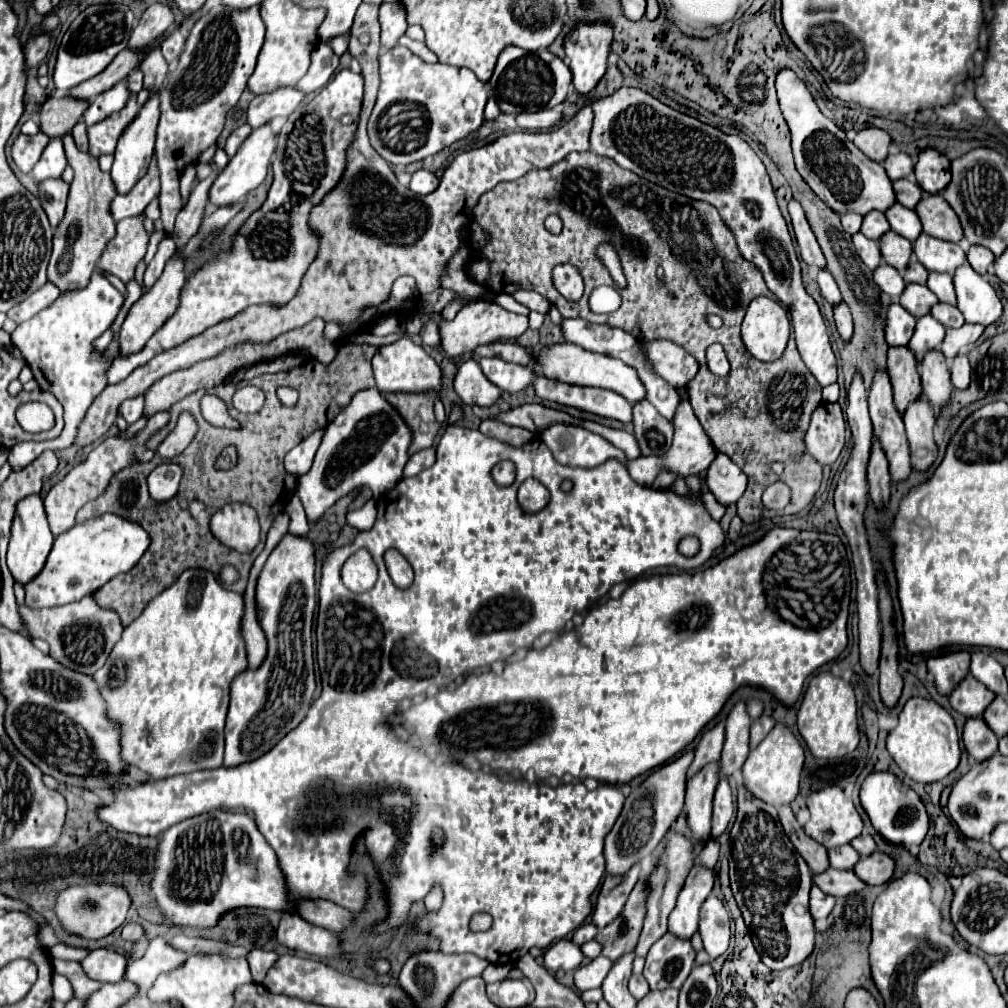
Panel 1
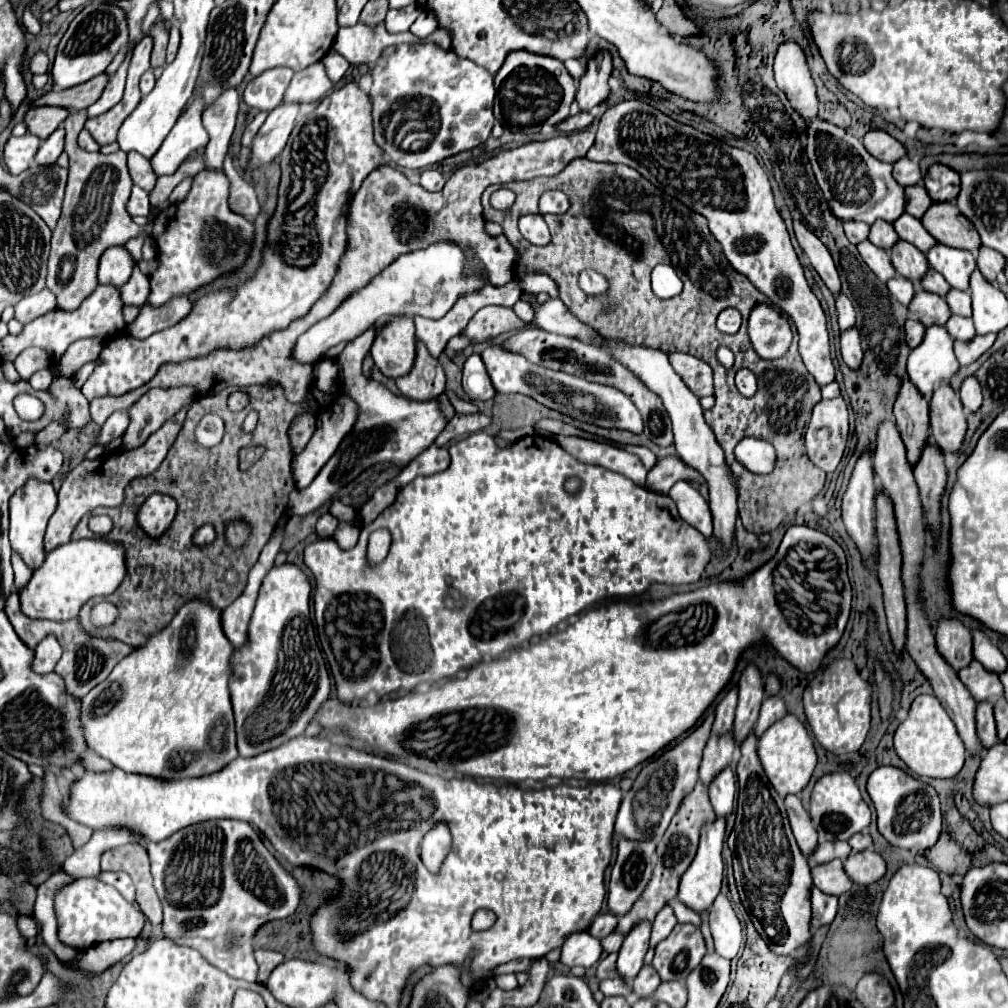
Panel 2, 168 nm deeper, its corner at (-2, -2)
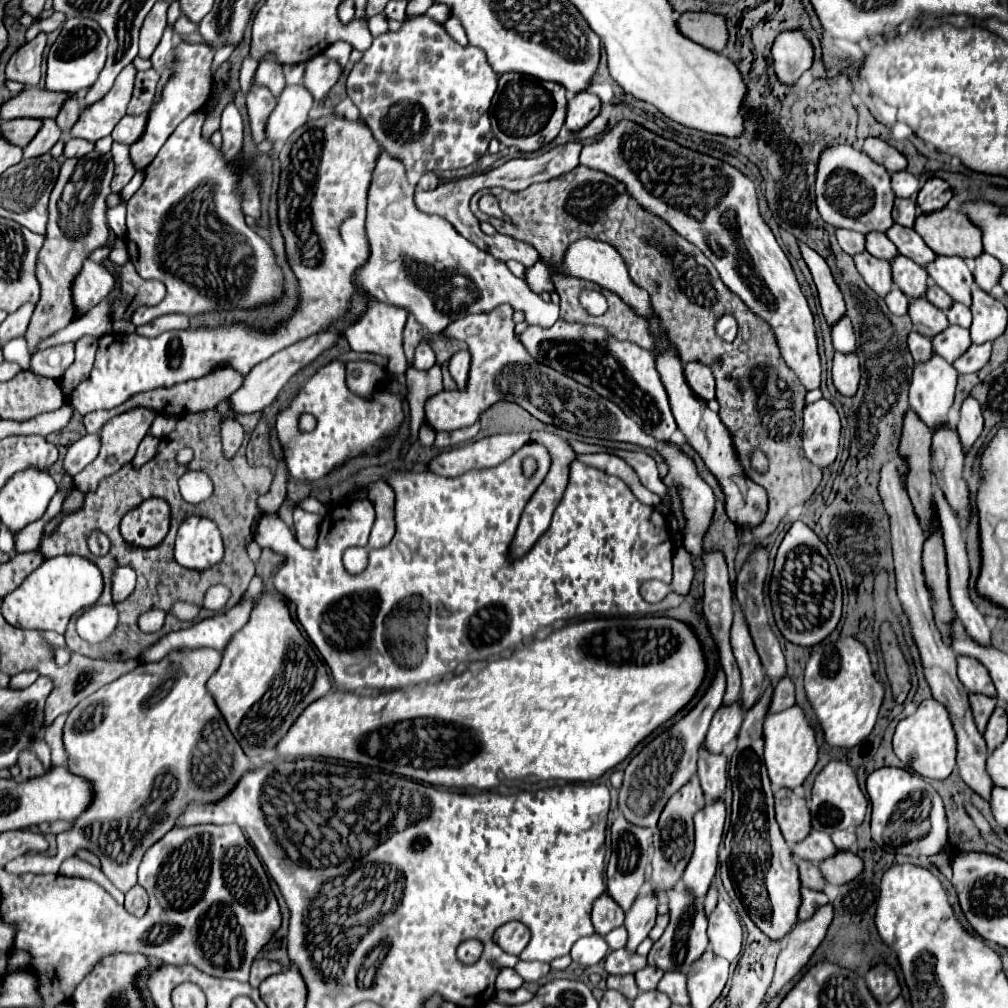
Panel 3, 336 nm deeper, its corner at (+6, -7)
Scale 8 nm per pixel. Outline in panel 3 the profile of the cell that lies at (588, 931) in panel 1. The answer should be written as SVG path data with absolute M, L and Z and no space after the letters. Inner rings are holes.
M603 893L595 899L593 903L593 925L595 925L595 933L599 935L607 935L611 929L621 927L625 919L623 909L611 899L611 895Z

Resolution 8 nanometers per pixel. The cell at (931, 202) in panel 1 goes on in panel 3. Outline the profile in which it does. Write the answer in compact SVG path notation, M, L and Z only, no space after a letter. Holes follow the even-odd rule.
M945 207L937 213L919 215L915 231L937 255L975 259L983 253L981 229L959 209Z

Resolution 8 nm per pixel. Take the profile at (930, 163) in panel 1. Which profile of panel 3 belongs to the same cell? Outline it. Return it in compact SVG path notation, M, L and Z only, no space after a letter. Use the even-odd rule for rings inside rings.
M929 179L923 189L919 191L919 197L917 197L917 205L921 209L921 213L933 213L933 211L939 211L943 209L951 199L951 189L949 185L943 181L943 179Z

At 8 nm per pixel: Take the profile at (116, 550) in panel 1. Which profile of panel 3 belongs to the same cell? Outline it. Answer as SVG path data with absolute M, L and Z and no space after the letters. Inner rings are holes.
M59 555L43 561L13 593L5 595L1 611L9 625L17 629L43 629L65 633L69 619L85 609L93 607L103 591L101 571L79 555Z

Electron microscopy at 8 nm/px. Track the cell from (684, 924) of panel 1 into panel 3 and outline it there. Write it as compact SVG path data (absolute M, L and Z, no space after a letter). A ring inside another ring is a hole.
M723 797L709 801L695 815L695 851L683 873L683 885L701 897L707 893L717 871L717 851L723 839L725 817Z

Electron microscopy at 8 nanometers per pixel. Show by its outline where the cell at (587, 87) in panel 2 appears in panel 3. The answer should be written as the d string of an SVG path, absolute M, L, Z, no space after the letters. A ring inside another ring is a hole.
M587 91L581 95L575 95L575 99L571 99L567 105L567 121L565 121L567 131L571 133L581 131L599 115L599 109L601 109L601 101L595 95Z

